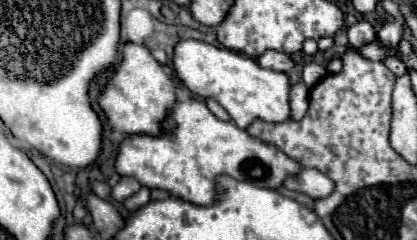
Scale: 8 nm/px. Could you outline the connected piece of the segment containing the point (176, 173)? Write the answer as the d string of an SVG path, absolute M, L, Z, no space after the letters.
M204 100L176 102L162 126L168 126L168 134L164 136L128 136L124 140L116 158L116 172L136 178L142 186L166 190L196 206L216 202L216 182L222 174L258 184L260 188L278 190L286 178L302 170L298 160L288 158L274 144L250 136L234 122L218 120Z

